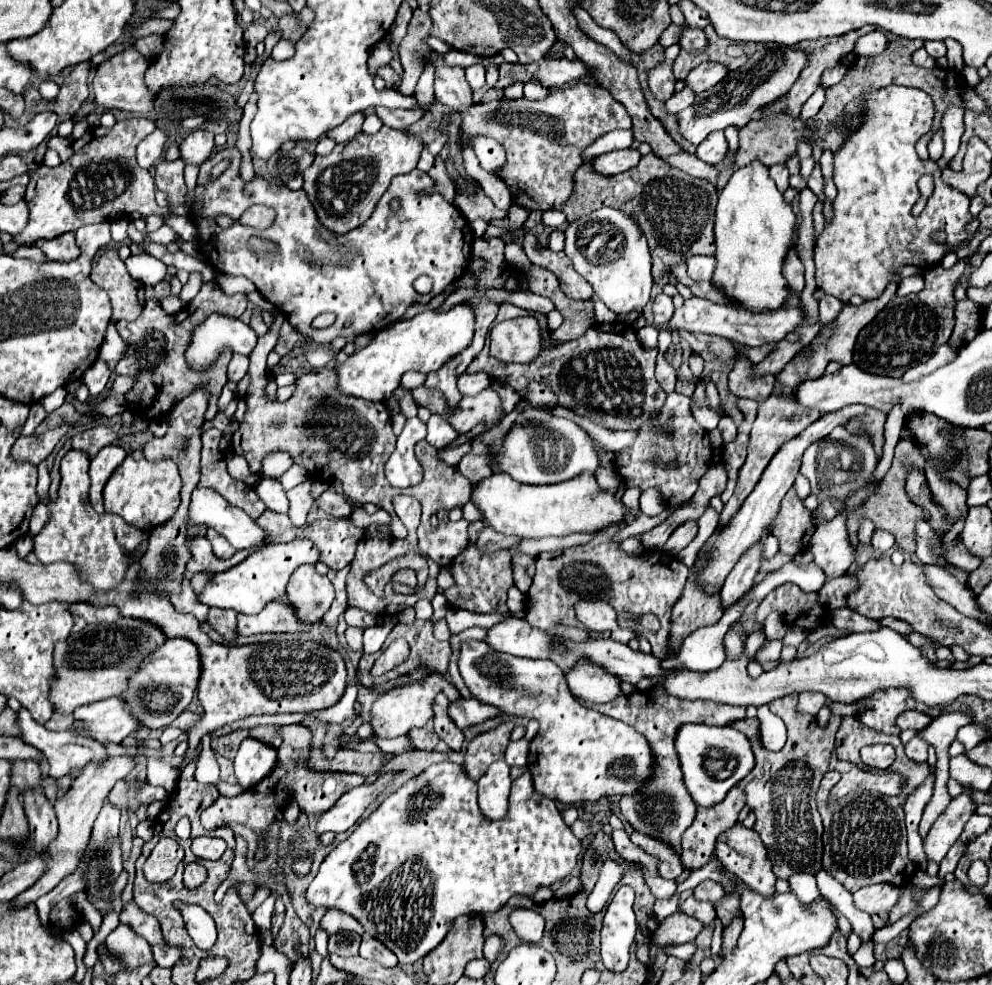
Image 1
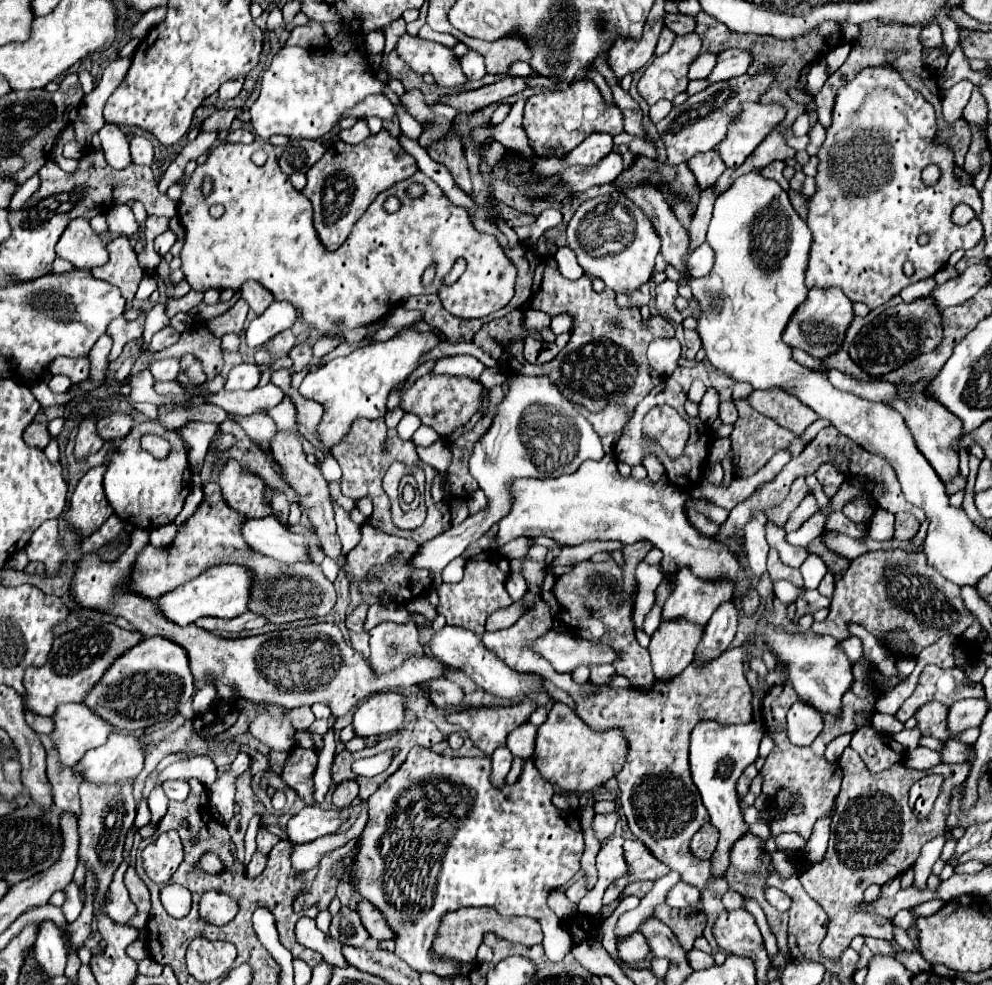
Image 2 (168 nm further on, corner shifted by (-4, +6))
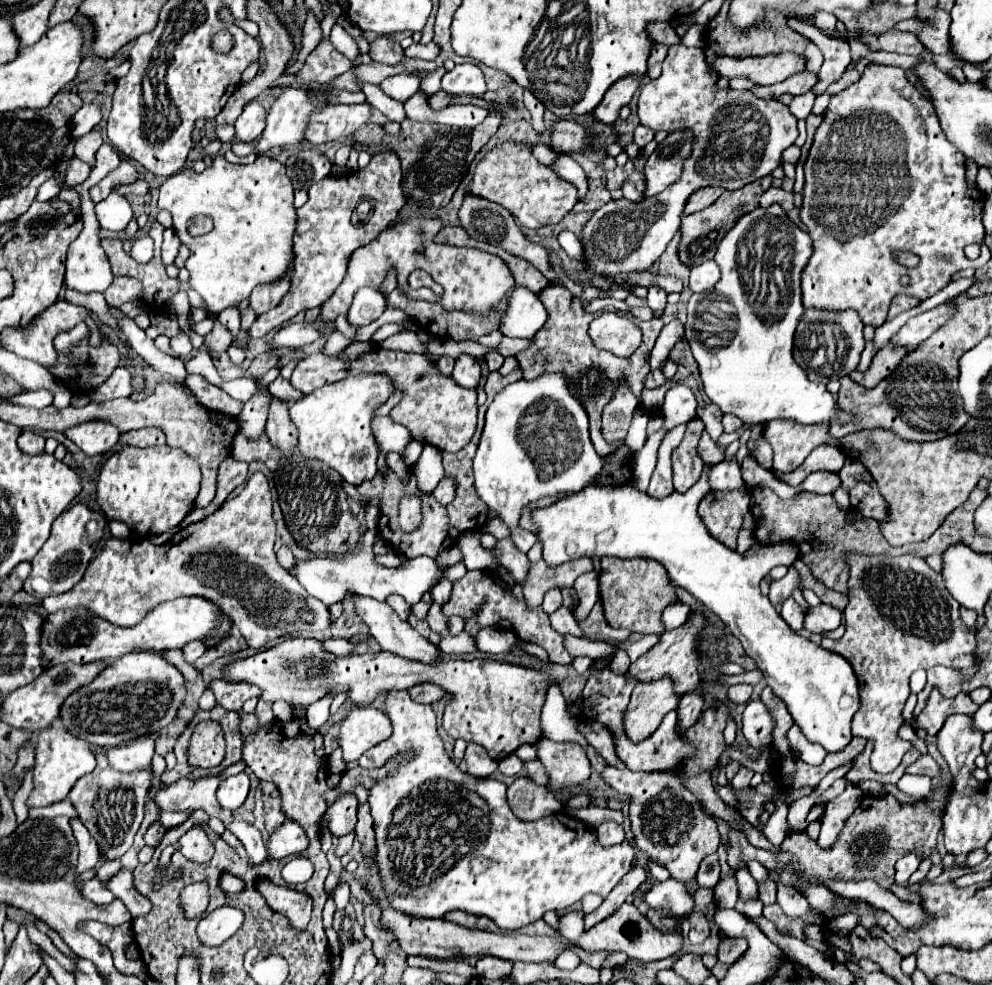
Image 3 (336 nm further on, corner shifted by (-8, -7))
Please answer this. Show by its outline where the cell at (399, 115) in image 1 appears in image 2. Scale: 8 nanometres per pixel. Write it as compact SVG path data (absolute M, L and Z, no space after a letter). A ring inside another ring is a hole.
M382 93L370 95L366 97L366 101L360 101L354 109L350 109L350 113L346 113L346 117L354 117L354 119L368 119L372 115L380 119L390 119L394 115L394 105L386 95Z

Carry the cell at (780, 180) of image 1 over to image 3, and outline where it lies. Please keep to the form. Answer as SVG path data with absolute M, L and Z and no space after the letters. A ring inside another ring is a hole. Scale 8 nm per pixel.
M770 188L770 190L766 190L764 194L762 194L762 198L760 198L760 206L770 206L770 204L780 204L784 210L792 210L794 208L794 202L792 202L792 194L790 192L786 192L786 190L782 190L782 188Z

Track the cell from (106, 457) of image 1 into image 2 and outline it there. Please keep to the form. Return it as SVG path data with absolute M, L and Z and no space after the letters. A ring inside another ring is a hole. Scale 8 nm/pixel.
M98 465L90 469L76 485L70 497L70 509L66 511L68 529L74 535L90 537L104 521L114 513L110 503L104 497L102 477L106 473L106 465Z

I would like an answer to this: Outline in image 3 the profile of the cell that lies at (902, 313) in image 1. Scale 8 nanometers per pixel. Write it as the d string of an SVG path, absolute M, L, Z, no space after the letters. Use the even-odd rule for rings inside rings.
M886 344L884 348L880 348L876 352L876 356L872 358L872 364L866 372L858 372L854 370L850 374L850 378L854 378L858 384L862 384L864 388L874 388L876 384L880 384L884 378L888 378L904 360L904 356L910 350L904 346L896 346L896 344Z

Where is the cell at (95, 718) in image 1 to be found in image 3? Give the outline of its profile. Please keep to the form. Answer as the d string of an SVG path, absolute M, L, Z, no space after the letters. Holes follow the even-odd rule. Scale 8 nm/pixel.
M48 726L40 732L36 742L36 764L34 764L34 790L28 798L28 806L48 806L60 802L68 796L72 786L84 774L90 774L96 766L96 756L90 748L90 742L74 736L64 726Z

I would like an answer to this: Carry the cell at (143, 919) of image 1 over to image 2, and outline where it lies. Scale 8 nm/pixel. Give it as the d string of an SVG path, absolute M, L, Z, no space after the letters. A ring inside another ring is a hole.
M130 865L130 867L126 869L126 873L124 873L124 885L126 885L126 889L128 889L128 893L130 893L130 899L132 899L132 903L136 905L136 909L148 913L148 911L150 911L150 891L148 891L148 887L144 885L144 881L136 875L134 865Z

